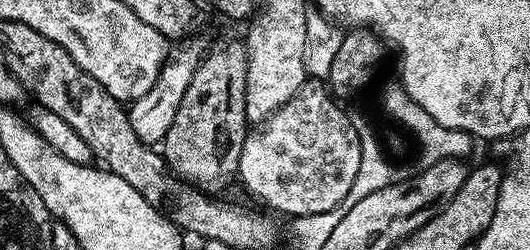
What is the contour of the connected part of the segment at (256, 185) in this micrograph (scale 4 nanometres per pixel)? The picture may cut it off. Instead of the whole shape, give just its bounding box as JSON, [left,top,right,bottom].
[238,78,361,218]

